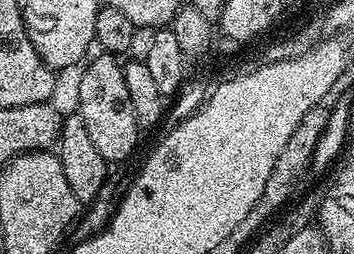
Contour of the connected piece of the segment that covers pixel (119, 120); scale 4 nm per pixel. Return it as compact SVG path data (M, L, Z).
M98 54L92 60L81 69L82 77L76 80L76 112L84 118L84 126L88 126L88 134L100 158L104 158L107 165L114 166L133 154L140 129L132 110L132 98L128 98L128 88L124 83L123 65L117 64L114 61L117 59L110 54Z

